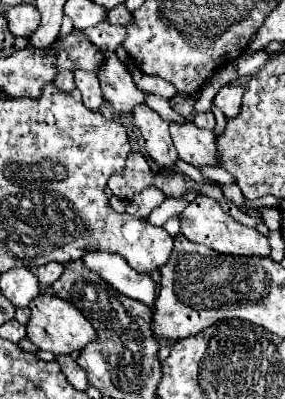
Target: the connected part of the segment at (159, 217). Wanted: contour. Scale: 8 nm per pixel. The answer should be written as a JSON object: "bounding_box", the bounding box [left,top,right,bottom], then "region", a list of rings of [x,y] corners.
{"bounding_box":[147,198,184,226],"region":[[[166,198],[153,209],[147,221],[155,226],[163,226],[170,218],[179,217],[184,210],[177,210],[177,199]]]}

